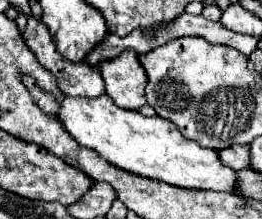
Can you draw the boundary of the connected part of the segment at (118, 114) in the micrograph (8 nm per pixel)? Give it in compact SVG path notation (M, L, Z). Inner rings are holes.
M25 77L25 85L33 93L37 105L41 105L45 113L57 115L63 127L73 135L77 143L97 151L109 163L129 173L151 177L169 185L187 189L213 189L243 197L237 189L237 171L223 165L217 151L201 147L197 141L183 137L181 131L171 121L161 119L157 115L143 117L137 111L121 109L113 103L109 95L101 95L97 99L65 97L63 103L59 105L51 93L41 91L35 85L33 77Z

